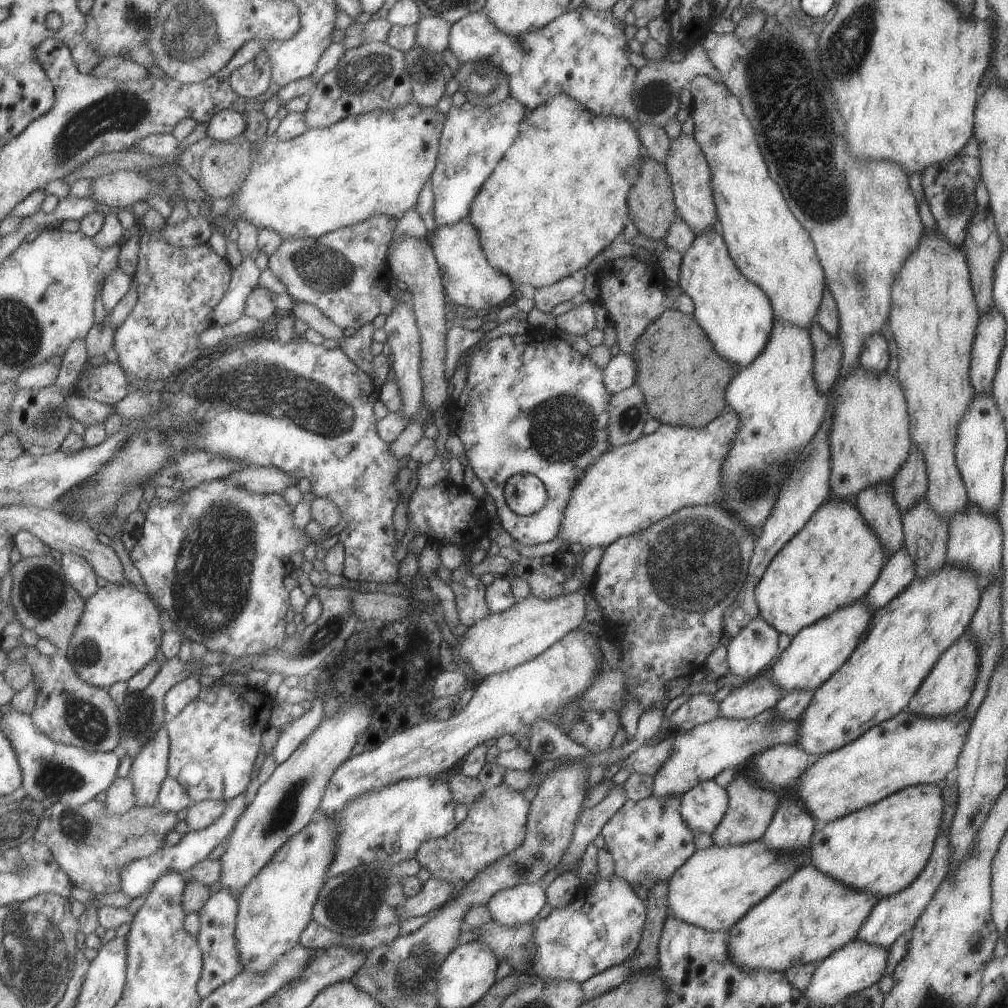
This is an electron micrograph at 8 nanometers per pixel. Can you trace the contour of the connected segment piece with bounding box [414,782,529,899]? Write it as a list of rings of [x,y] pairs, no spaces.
[[[501,782],[494,787],[486,787],[482,795],[472,805],[467,806],[466,817],[456,824],[456,827],[444,837],[424,840],[417,847],[414,858],[417,859],[420,868],[426,868],[434,879],[448,880],[454,886],[454,892],[450,895],[452,899],[460,888],[468,883],[482,868],[489,866],[500,856],[509,854],[517,848],[524,839],[526,831],[526,816],[529,803],[525,801],[520,792],[511,790],[505,783]]]

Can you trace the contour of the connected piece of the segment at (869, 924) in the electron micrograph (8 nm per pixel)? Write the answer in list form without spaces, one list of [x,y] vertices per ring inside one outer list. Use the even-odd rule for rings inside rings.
[[[941,831],[935,838],[928,862],[919,873],[919,876],[899,892],[879,898],[875,906],[869,911],[866,921],[859,927],[856,939],[889,948],[900,934],[909,934],[917,917],[929,902],[929,897],[935,892],[937,885],[948,875],[950,861],[952,860],[951,854],[952,849],[948,842],[948,831]]]

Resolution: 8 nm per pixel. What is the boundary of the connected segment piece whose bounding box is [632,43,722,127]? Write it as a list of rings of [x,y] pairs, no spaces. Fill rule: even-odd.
[[[695,43],[685,50],[685,55],[681,62],[651,61],[638,69],[633,83],[632,99],[637,109],[639,124],[663,127],[671,117],[675,117],[677,105],[679,104],[677,102],[679,91],[681,88],[687,87],[690,80],[697,75],[706,75],[711,79],[722,82],[718,70],[711,64],[705,49],[699,43]]]

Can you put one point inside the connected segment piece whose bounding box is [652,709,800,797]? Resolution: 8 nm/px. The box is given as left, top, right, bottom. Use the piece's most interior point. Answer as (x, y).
(700, 754)

